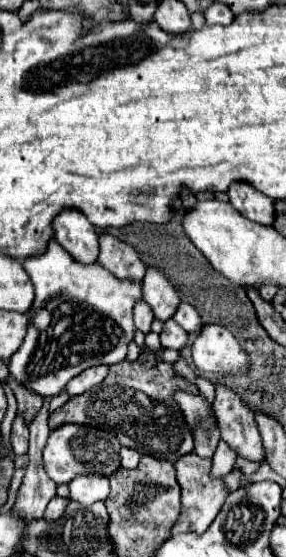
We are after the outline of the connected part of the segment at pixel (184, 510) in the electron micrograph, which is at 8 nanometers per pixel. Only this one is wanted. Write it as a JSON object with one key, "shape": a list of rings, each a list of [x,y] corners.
{"shape":[[[191,452],[189,456],[181,456],[175,468],[177,468],[177,482],[181,486],[181,516],[173,524],[171,532],[173,534],[175,532],[205,532],[209,524],[215,520],[215,516],[219,514],[223,500],[227,498],[229,492],[223,488],[221,478],[215,480],[209,476],[209,470],[211,470],[209,458],[201,458]]]}

